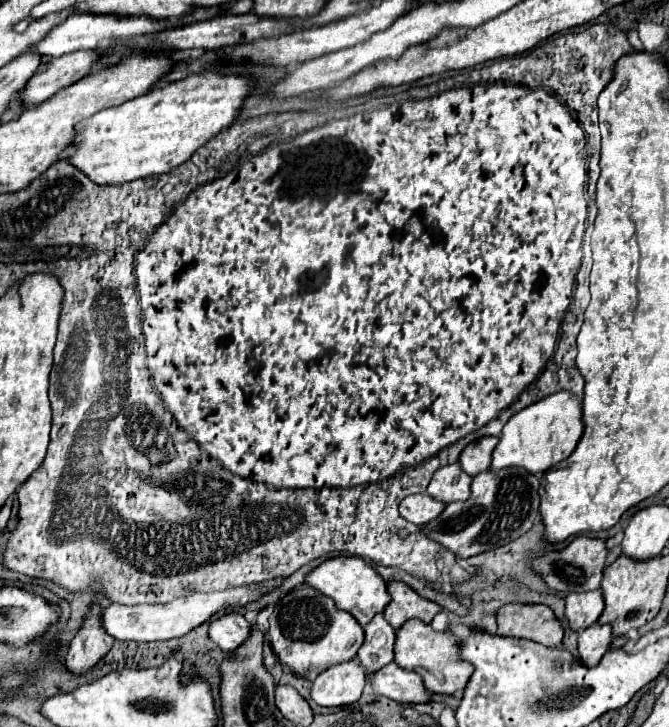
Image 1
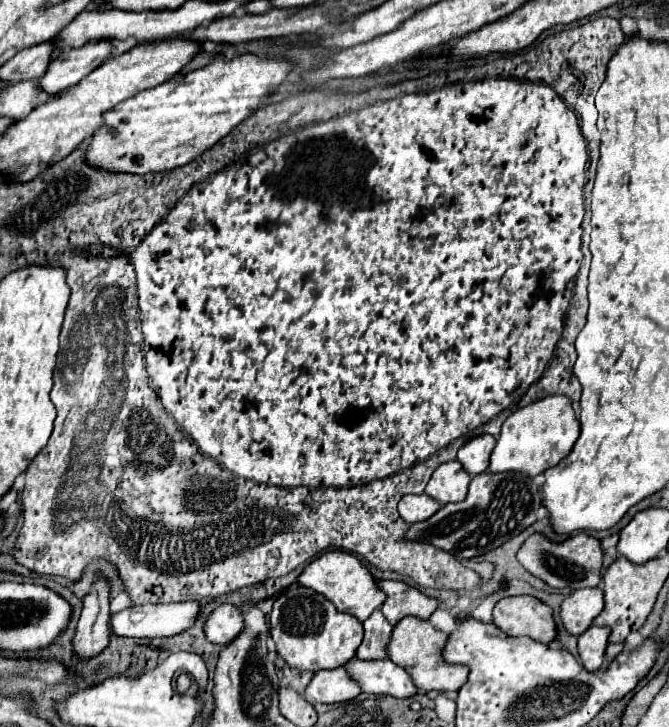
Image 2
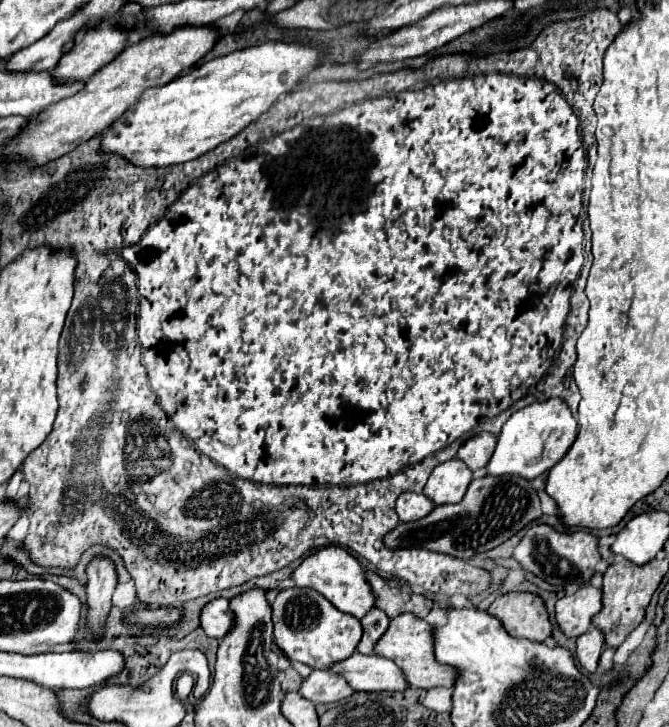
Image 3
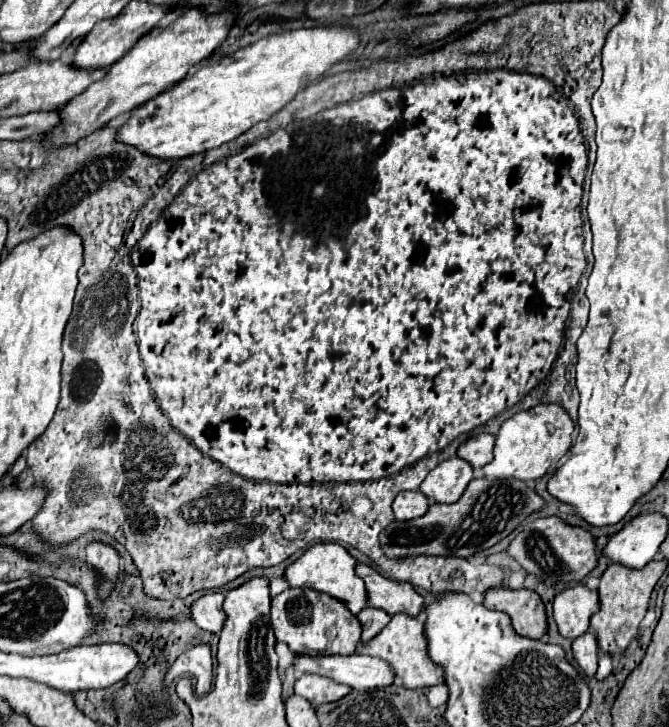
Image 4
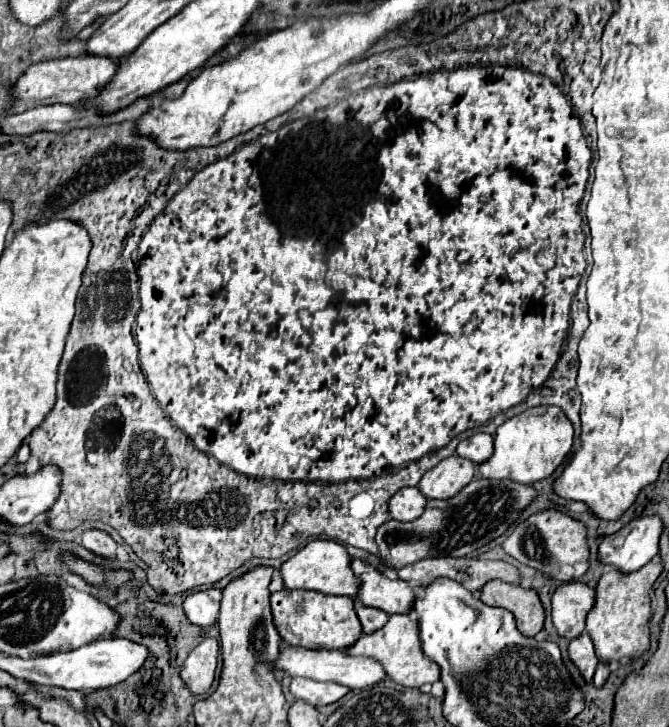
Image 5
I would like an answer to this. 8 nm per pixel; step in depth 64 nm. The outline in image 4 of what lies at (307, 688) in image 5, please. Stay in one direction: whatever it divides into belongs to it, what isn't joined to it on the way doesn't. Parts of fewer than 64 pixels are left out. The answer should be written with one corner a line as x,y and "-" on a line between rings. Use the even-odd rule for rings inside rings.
302,674
294,684
294,694
306,698
312,706
336,702
342,696
346,696
348,692
350,692
348,686
338,684
330,678
316,676
316,674

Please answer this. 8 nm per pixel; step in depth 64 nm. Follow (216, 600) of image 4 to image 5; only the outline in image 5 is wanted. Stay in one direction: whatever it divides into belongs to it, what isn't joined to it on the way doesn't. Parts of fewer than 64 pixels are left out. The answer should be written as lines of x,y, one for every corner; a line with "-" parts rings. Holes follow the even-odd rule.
208,588
200,592
190,592
182,602
188,620
196,626
210,626
218,620
222,592
218,588

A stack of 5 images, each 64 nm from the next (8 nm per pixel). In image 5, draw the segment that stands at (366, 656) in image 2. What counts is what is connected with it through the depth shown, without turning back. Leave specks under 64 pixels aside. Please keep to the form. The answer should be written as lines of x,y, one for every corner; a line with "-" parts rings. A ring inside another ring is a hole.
358,604
358,606
356,606
356,612
358,612
358,618
360,618
360,622
362,622
362,630
364,630
366,634
382,628
382,626
388,622
388,614
382,612
382,610
378,610
378,608
370,608
370,606

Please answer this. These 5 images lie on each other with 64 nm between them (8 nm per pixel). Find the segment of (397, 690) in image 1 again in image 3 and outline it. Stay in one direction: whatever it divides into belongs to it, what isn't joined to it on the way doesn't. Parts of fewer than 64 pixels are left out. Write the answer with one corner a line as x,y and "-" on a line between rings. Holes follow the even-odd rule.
354,652
350,658
332,664
332,674
342,676
354,690
380,692
380,690
404,690
408,684
400,668
382,656
364,656

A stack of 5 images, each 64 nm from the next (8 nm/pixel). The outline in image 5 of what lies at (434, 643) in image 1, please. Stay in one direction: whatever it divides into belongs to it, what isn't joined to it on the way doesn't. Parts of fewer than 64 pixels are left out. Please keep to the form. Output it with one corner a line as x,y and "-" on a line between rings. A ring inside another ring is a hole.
392,614
388,624
368,636
360,636
356,640
356,644
352,644
352,648
346,648
344,654
348,656
368,656
374,658
376,662
382,664
384,672
388,678
392,678
394,682
402,684
402,686
410,686
410,688
420,688
422,684
430,682
434,684
436,680
440,680
440,666
434,660
428,660
428,656
424,656
422,648
420,648
420,636
418,636
418,618
416,616
408,616
408,614

